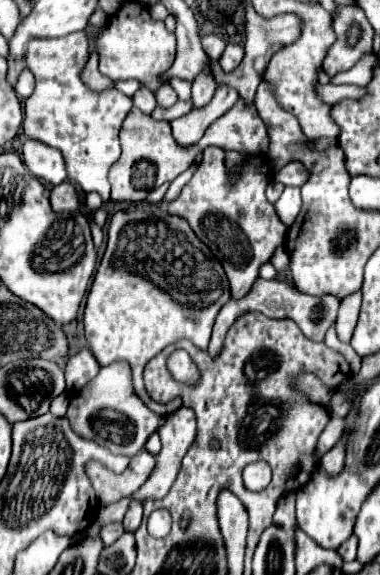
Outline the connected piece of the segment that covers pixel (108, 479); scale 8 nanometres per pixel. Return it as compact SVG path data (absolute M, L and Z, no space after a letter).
M141 450L135 458L131 458L123 474L109 472L101 462L87 464L87 476L91 480L91 486L95 488L101 506L127 498L129 494L135 494L135 490L143 486L151 470L153 470L153 454L149 454L147 450Z

